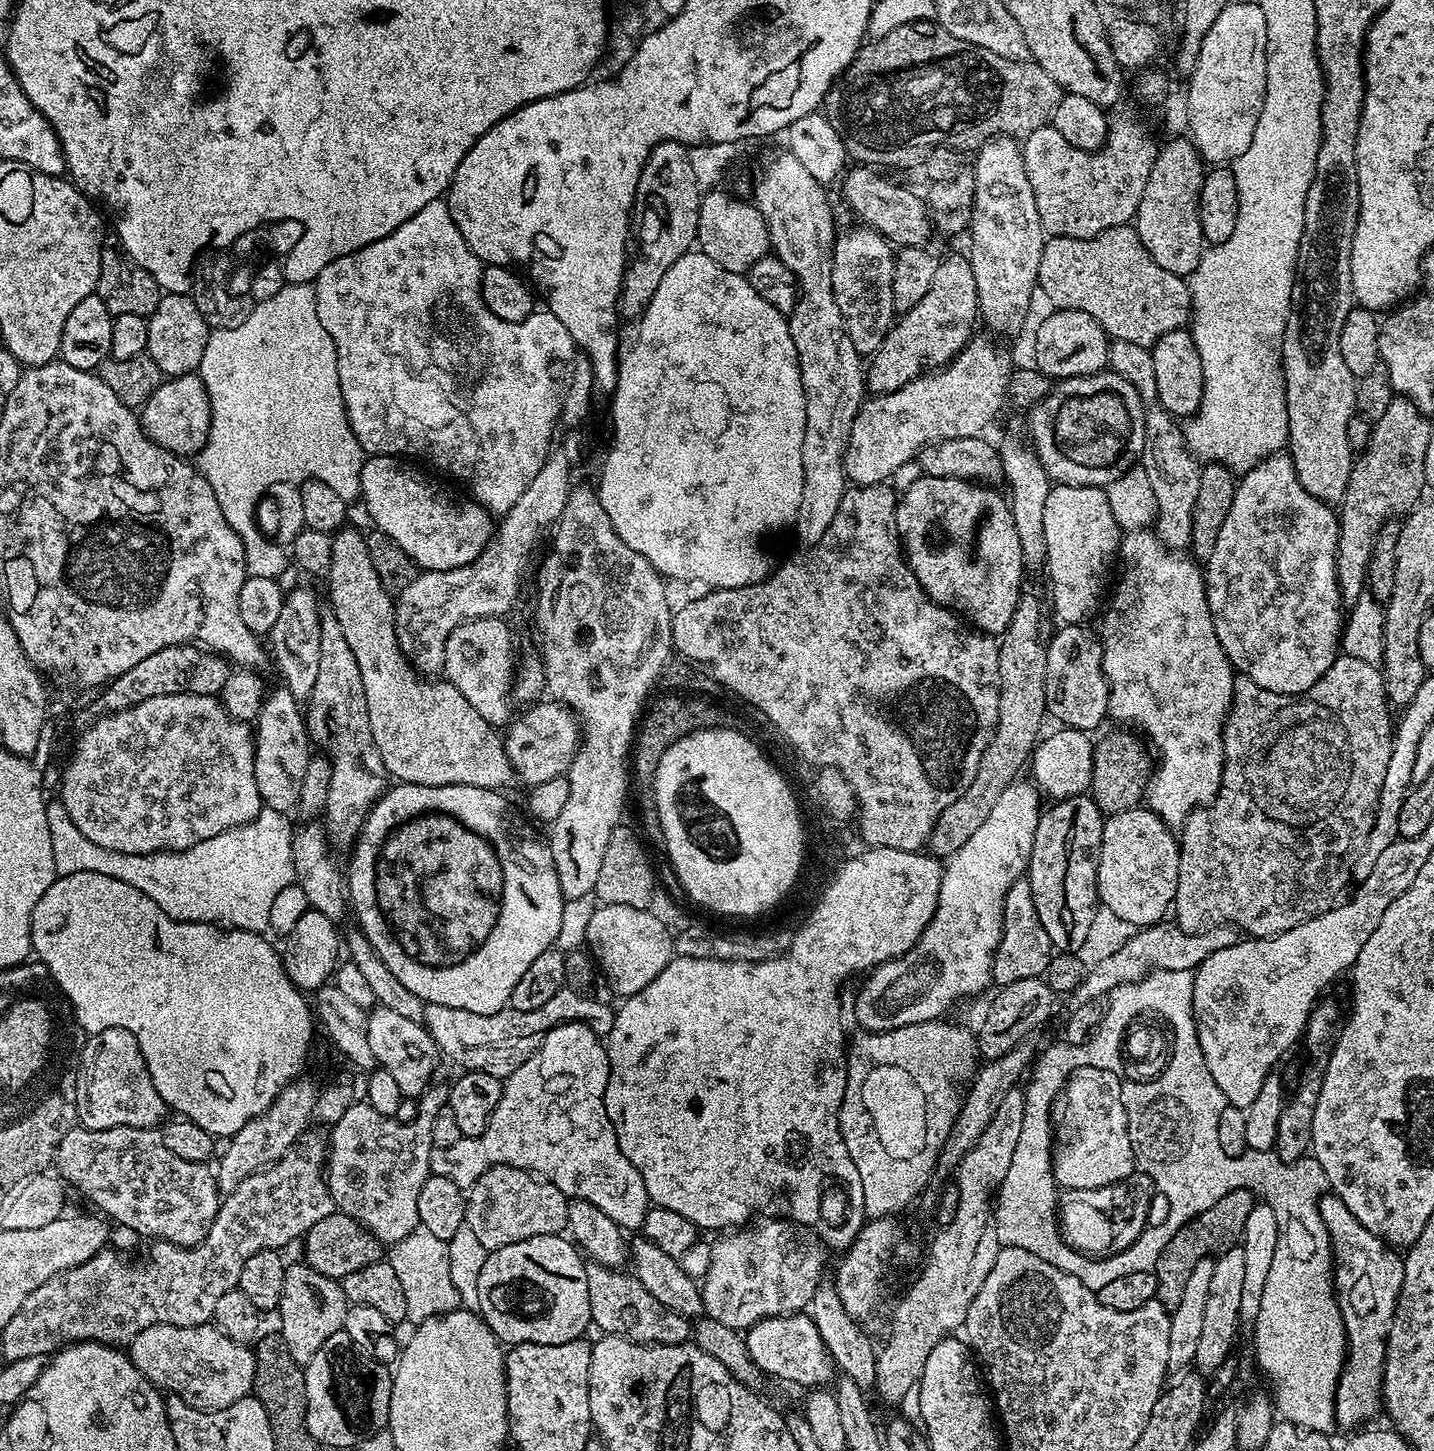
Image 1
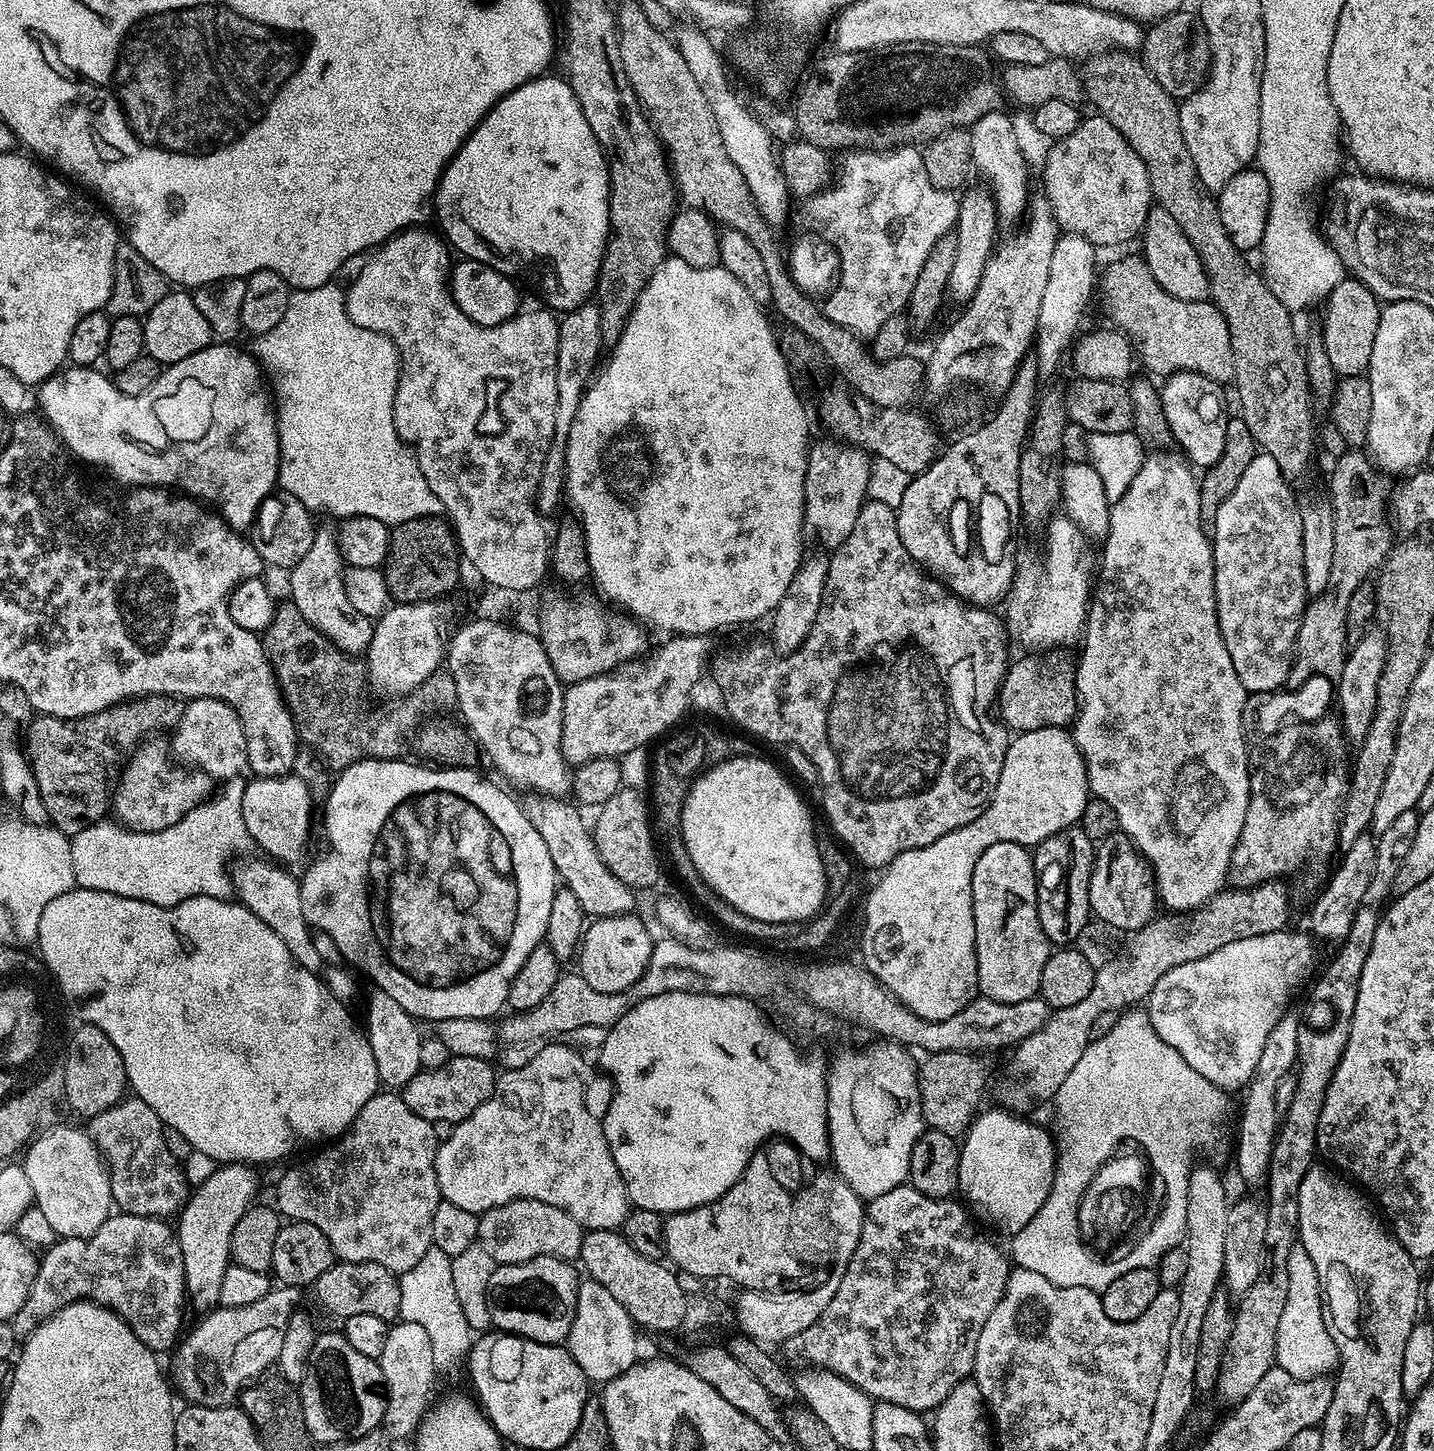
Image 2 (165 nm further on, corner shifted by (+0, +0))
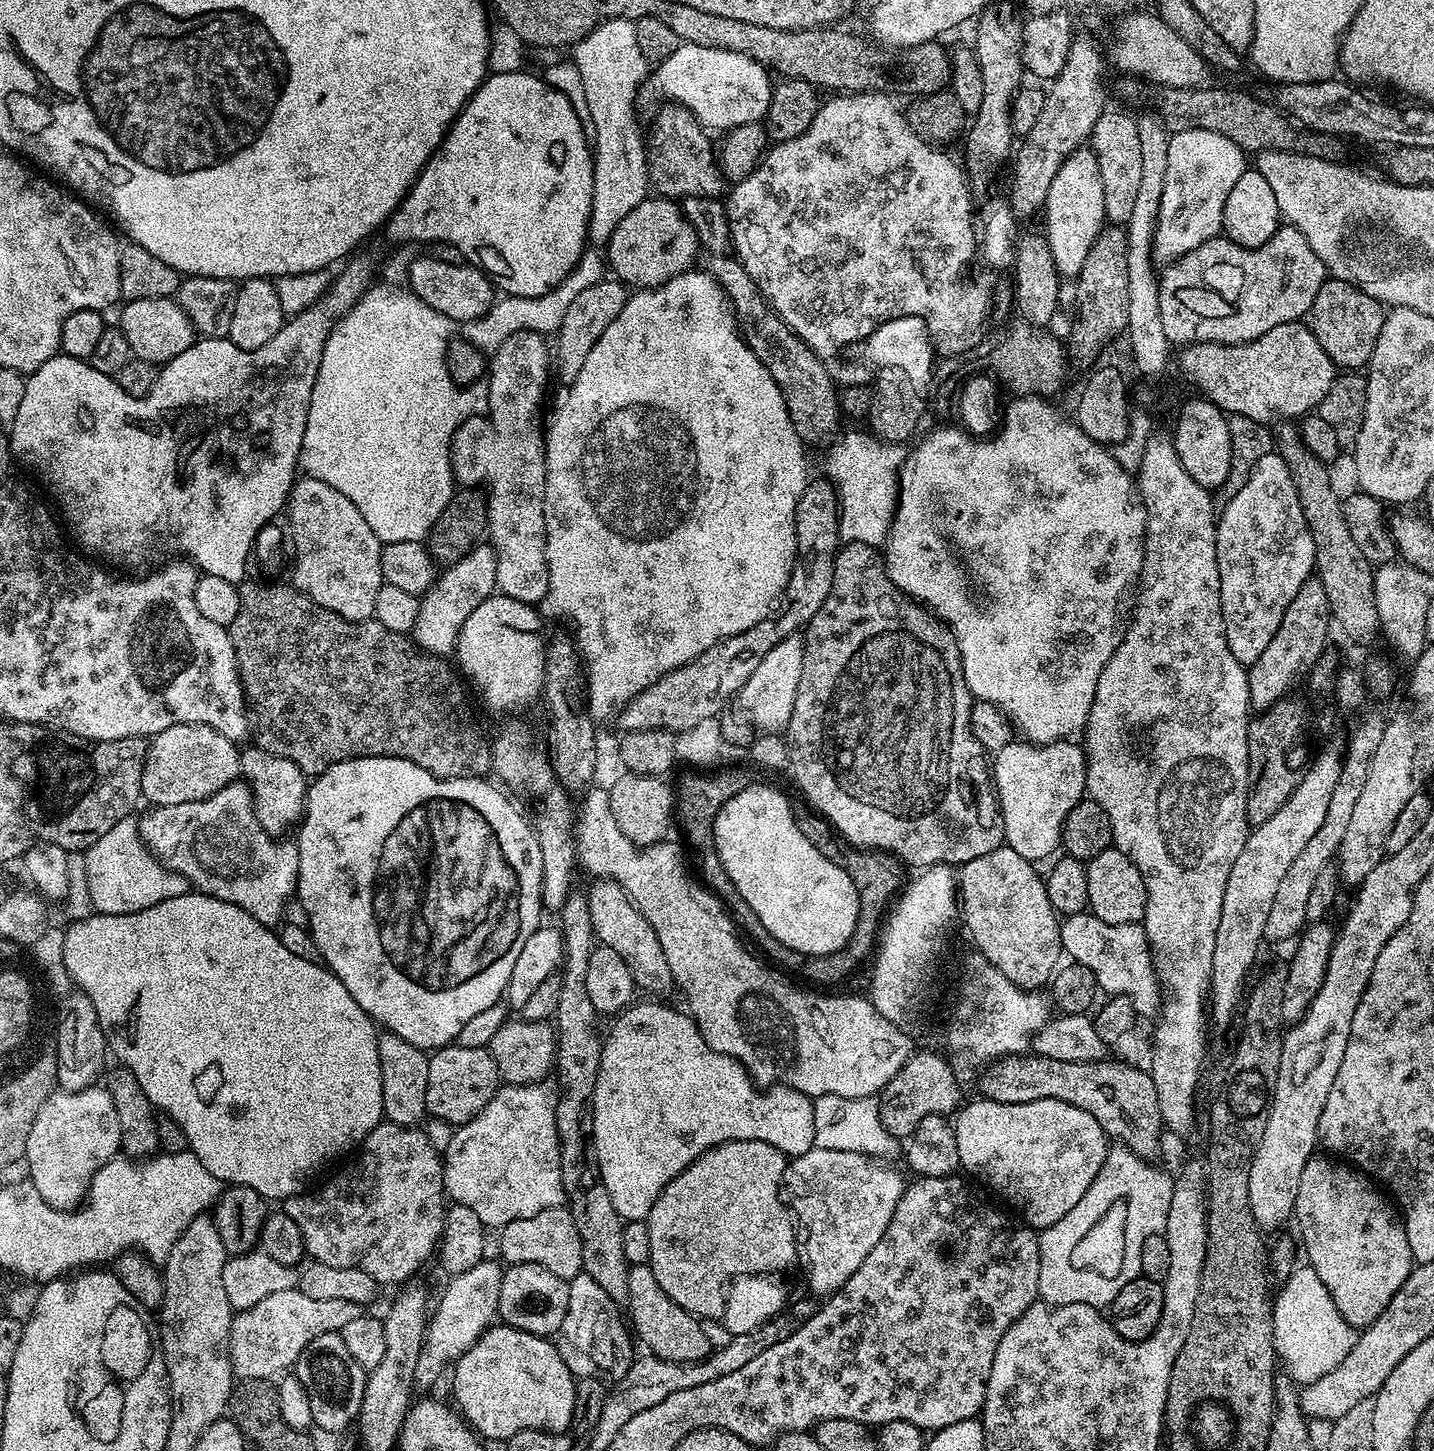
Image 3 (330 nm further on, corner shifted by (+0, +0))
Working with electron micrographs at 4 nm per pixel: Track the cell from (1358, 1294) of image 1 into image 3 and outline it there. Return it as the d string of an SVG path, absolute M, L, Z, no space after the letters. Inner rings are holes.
M1324 1154L1312 1155L1302 1170L1302 1182L1298 1182L1298 1198L1296 1199L1294 1224L1300 1227L1300 1236L1304 1239L1304 1248L1302 1244L1303 1255L1304 1252L1308 1255L1307 1263L1318 1274L1318 1278L1322 1278L1322 1286L1326 1286L1326 1290L1330 1290L1330 1294L1334 1298L1334 1306L1338 1306L1338 1314L1342 1314L1342 1318L1346 1318L1346 1322L1352 1325L1353 1328L1363 1330L1382 1315L1386 1310L1386 1306L1390 1306L1390 1298L1394 1298L1394 1294L1400 1289L1402 1282L1406 1282L1406 1278L1412 1273L1414 1261L1410 1254L1410 1242L1406 1238L1404 1221L1401 1213L1398 1211L1397 1205L1365 1173L1357 1170L1355 1167L1349 1166L1347 1163L1341 1162L1339 1159L1320 1155Z

